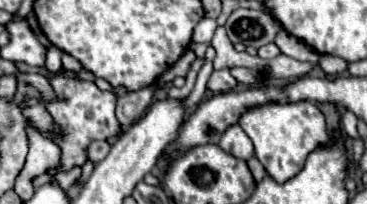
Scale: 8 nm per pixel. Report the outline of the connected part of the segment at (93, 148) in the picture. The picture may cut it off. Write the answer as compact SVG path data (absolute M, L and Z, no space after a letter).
M94 140L94 142L90 142L90 146L88 146L88 160L90 160L92 164L98 164L100 160L106 158L108 150L110 150L110 144L108 144L106 140Z

